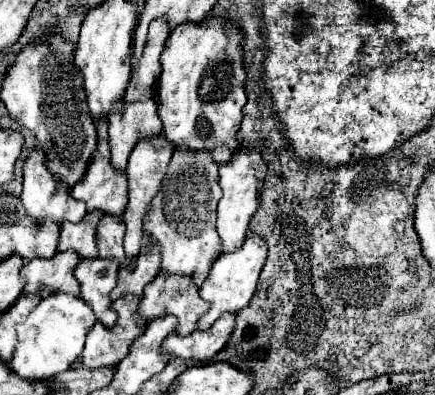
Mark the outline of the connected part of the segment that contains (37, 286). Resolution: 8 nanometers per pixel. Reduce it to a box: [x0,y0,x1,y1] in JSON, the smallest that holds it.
[21,251,79,297]

